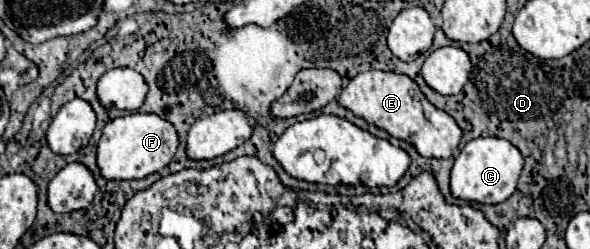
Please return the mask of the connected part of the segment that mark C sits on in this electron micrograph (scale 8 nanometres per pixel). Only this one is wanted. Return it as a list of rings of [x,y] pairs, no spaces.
[[[498,137],[474,139],[466,143],[466,147],[456,155],[456,161],[450,173],[450,191],[456,199],[468,201],[468,203],[498,205],[516,191],[522,165],[524,165],[524,159],[520,151],[506,139],[498,139]]]

